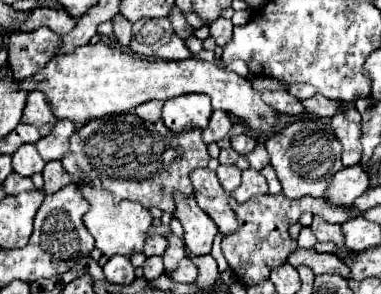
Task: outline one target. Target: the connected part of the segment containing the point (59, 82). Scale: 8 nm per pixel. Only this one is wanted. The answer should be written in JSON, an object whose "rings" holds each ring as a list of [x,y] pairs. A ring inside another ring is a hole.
{"rings":[[[104,42],[78,46],[70,54],[60,54],[42,68],[38,76],[20,82],[22,90],[42,90],[50,98],[52,110],[58,118],[68,118],[74,124],[84,124],[96,118],[126,114],[148,100],[170,100],[182,94],[206,94],[212,98],[212,108],[228,112],[238,122],[252,126],[252,130],[274,130],[278,112],[270,108],[260,92],[254,92],[246,78],[226,72],[216,64],[188,58],[188,60],[146,60],[124,52]]]}

